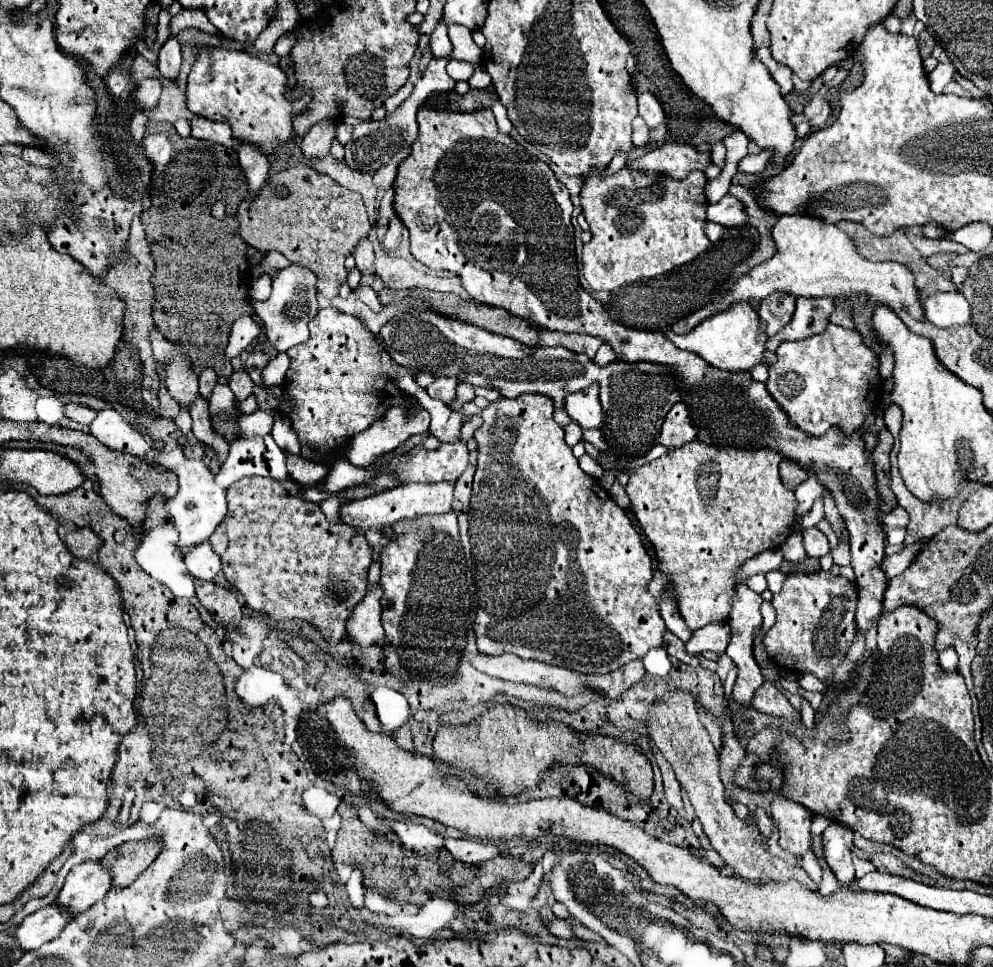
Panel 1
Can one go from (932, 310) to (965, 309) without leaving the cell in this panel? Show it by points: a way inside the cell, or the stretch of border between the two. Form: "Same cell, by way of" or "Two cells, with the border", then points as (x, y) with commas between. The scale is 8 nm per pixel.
Same cell, by way of (947, 312)

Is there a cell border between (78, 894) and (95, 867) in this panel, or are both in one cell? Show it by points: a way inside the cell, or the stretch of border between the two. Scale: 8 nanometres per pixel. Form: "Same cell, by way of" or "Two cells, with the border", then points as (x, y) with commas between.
Same cell, by way of (95, 880)

